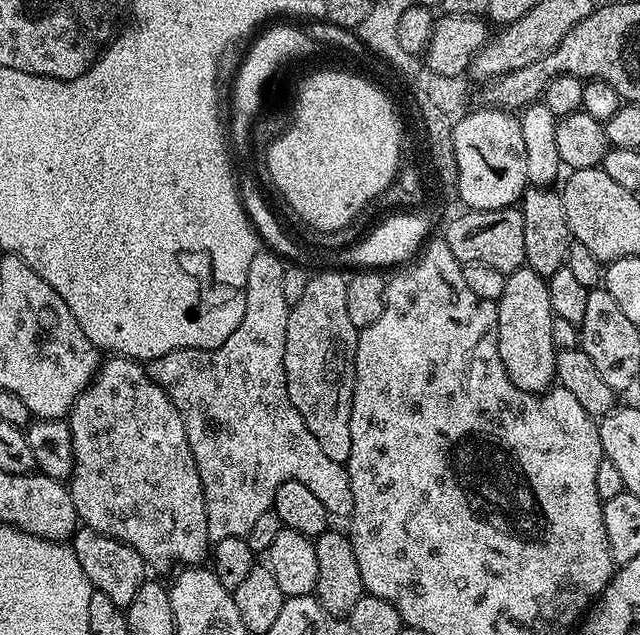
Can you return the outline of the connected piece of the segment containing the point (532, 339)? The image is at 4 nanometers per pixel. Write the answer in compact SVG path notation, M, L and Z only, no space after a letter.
M528 267L509 273L504 282L504 294L496 301L498 306L498 349L500 362L516 386L525 392L543 393L555 383L556 358L559 349L552 342L552 322L555 315L550 301L547 277Z

